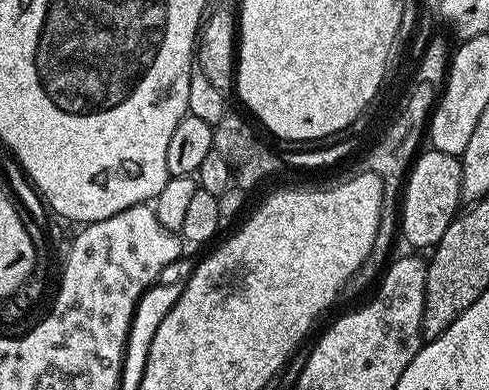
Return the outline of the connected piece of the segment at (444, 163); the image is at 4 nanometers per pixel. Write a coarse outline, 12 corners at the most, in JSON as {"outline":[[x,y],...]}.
{"outline":[[418,152],[399,233],[432,250],[462,208],[460,157]]}

